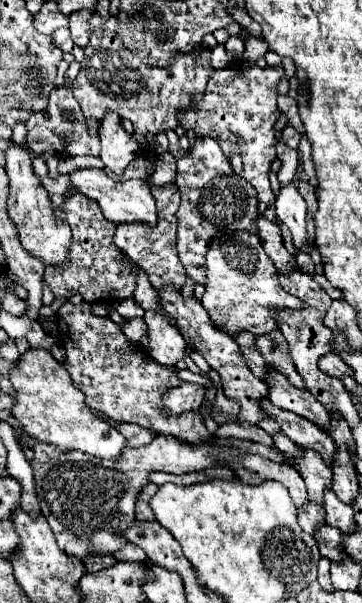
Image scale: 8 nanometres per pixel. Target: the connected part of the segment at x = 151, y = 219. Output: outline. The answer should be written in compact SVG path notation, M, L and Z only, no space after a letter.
M86 168L86 170L76 170L70 174L72 178L72 186L68 188L68 194L84 194L90 200L96 200L102 214L106 216L106 220L118 224L132 224L132 222L140 222L140 224L148 224L148 226L156 226L158 222L158 214L156 214L156 202L154 196L150 192L148 180L126 180L126 182L116 182L112 180L104 170L96 170L96 168Z

